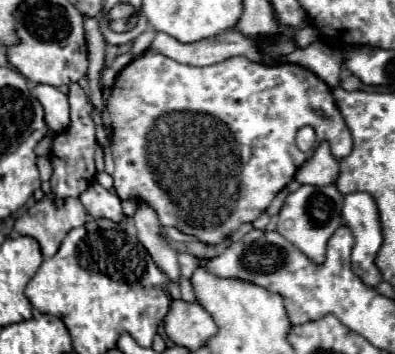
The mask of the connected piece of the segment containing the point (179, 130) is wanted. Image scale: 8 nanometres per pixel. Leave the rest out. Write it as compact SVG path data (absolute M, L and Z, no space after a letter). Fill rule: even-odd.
M145 51L117 75L107 109L113 125L117 195L123 201L145 201L157 211L161 225L173 225L211 245L229 239L243 223L253 223L313 155L315 149L303 153L295 145L295 133L303 125L315 129L315 145L323 141L331 145L335 159L347 157L353 147L331 89L315 73L293 63L263 65L231 57L209 67L191 67Z

